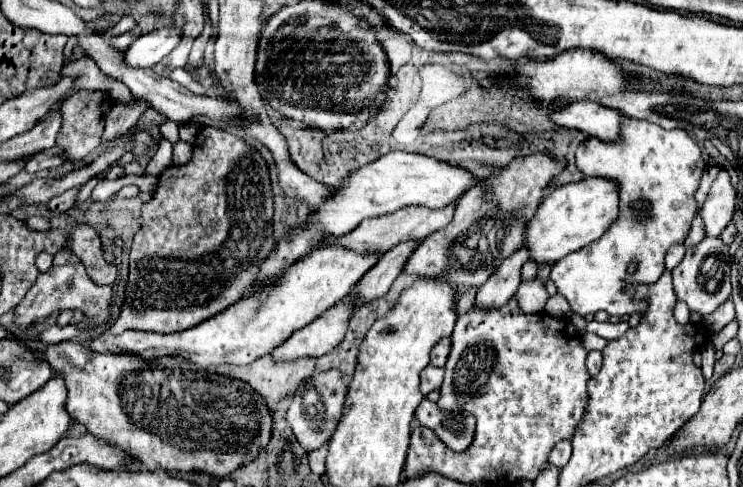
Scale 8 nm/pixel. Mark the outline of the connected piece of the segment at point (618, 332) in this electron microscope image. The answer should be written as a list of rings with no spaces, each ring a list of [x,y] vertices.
[[[591,321],[591,323],[587,323],[587,329],[591,333],[597,333],[597,335],[601,335],[601,337],[611,341],[611,339],[619,339],[629,329],[629,325],[627,325],[627,321],[619,321],[619,323],[597,323],[597,321]]]

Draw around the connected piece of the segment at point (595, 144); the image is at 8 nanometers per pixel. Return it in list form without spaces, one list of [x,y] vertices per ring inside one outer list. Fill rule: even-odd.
[[[623,117],[621,119],[621,137],[617,141],[601,141],[597,137],[589,137],[577,147],[575,161],[585,177],[609,177],[619,183],[621,211],[619,211],[619,219],[611,225],[611,229],[601,239],[563,257],[563,261],[557,261],[551,271],[551,279],[555,281],[559,293],[563,297],[567,297],[571,309],[575,313],[581,313],[583,317],[589,313],[597,313],[597,311],[607,311],[609,315],[615,315],[615,317],[629,317],[635,311],[645,313],[647,301],[627,297],[623,293],[623,289],[627,285],[655,283],[665,271],[663,259],[665,259],[667,247],[671,247],[673,243],[685,241],[693,215],[697,213],[695,191],[699,187],[701,175],[705,169],[703,153],[701,153],[699,145],[691,139],[691,135],[687,135],[683,129],[665,131],[659,125],[653,125],[649,121]],[[629,261],[637,261],[637,265],[639,265],[633,275],[627,273]]]

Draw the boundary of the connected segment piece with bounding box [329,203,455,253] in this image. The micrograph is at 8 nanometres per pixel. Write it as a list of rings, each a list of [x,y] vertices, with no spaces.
[[[455,203],[445,205],[443,209],[419,209],[419,207],[397,209],[395,213],[385,213],[381,217],[365,219],[355,231],[351,231],[343,237],[329,237],[329,243],[339,243],[339,245],[343,245],[347,249],[353,249],[357,253],[385,253],[391,247],[399,245],[401,241],[409,241],[409,239],[421,241],[427,235],[443,229],[453,217],[453,207],[455,207]]]

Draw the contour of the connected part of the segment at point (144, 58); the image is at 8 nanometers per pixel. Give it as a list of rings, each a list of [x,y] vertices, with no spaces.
[[[159,27],[155,31],[149,31],[133,41],[133,45],[125,51],[127,65],[143,69],[153,67],[159,63],[165,55],[169,55],[177,43],[183,37],[183,29],[179,27]]]

